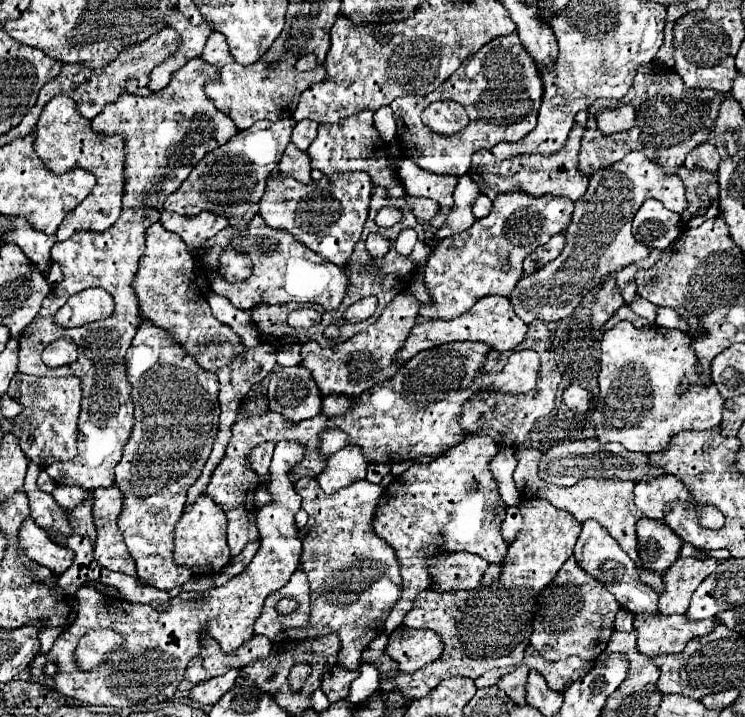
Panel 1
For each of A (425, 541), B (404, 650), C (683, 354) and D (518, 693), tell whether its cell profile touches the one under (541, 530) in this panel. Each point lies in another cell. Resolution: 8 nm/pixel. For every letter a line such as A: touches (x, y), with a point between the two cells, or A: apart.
A: touches (413, 603)
B: touches (434, 660)
C: apart
D: touches (515, 665)

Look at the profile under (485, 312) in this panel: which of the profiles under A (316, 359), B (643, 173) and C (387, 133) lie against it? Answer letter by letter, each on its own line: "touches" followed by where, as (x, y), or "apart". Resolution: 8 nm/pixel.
A: touches (401, 346)
B: touches (515, 313)
C: apart

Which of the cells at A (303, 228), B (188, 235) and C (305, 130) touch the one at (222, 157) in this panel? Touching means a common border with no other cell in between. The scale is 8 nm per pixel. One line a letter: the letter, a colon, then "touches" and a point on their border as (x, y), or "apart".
A: touches (265, 190)
B: touches (199, 212)
C: touches (291, 131)

